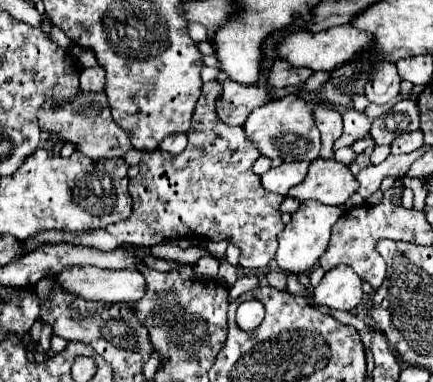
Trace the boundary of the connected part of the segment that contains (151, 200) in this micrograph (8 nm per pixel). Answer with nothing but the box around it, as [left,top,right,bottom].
[24,82,284,268]

